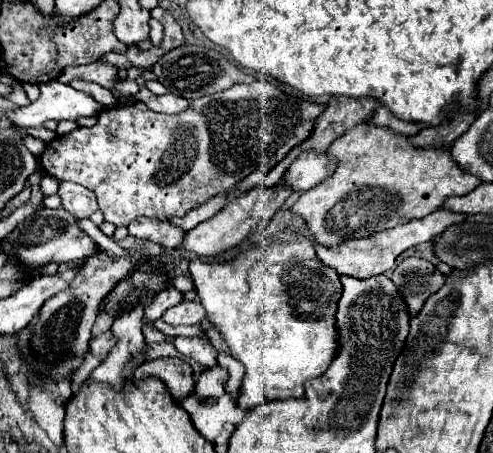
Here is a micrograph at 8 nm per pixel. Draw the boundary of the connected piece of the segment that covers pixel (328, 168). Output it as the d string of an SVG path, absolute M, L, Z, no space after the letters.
M306 151L290 165L290 169L284 175L284 183L278 185L284 189L290 189L292 193L308 191L316 187L320 181L326 181L334 173L334 159L328 159L326 153L314 153Z

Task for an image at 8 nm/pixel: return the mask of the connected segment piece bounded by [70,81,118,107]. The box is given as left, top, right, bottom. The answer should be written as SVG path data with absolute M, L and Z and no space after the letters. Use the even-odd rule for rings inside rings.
M72 81L70 87L78 89L78 91L84 91L86 95L94 97L94 99L103 106L110 107L112 105L113 107L118 103L118 100L114 98L111 91L100 85L96 85L96 83L90 83L90 81L88 81L88 83L86 83L86 81Z

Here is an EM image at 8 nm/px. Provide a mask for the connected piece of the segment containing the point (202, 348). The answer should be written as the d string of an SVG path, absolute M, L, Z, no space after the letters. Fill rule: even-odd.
M174 337L174 347L184 357L190 357L204 367L218 365L216 363L216 349L208 343L206 337Z

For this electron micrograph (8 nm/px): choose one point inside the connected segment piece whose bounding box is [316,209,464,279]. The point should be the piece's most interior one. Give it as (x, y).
(362, 258)

